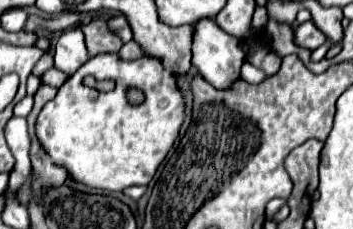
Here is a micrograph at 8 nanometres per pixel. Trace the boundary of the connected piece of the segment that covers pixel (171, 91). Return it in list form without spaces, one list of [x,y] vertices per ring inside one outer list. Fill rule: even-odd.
[[[97,55],[81,65],[67,81],[57,89],[55,99],[45,103],[41,113],[37,115],[37,139],[45,153],[53,159],[57,167],[65,167],[69,177],[75,183],[93,187],[93,189],[107,189],[107,191],[123,191],[131,185],[147,185],[165,155],[169,153],[173,141],[177,139],[179,127],[185,117],[185,101],[177,89],[177,79],[169,73],[159,59],[141,57],[133,61],[121,61],[117,55]],[[93,75],[95,79],[113,79],[115,89],[101,93],[97,89],[85,87],[83,77]],[[129,87],[137,87],[145,93],[145,101],[141,105],[129,105],[125,91]]]

